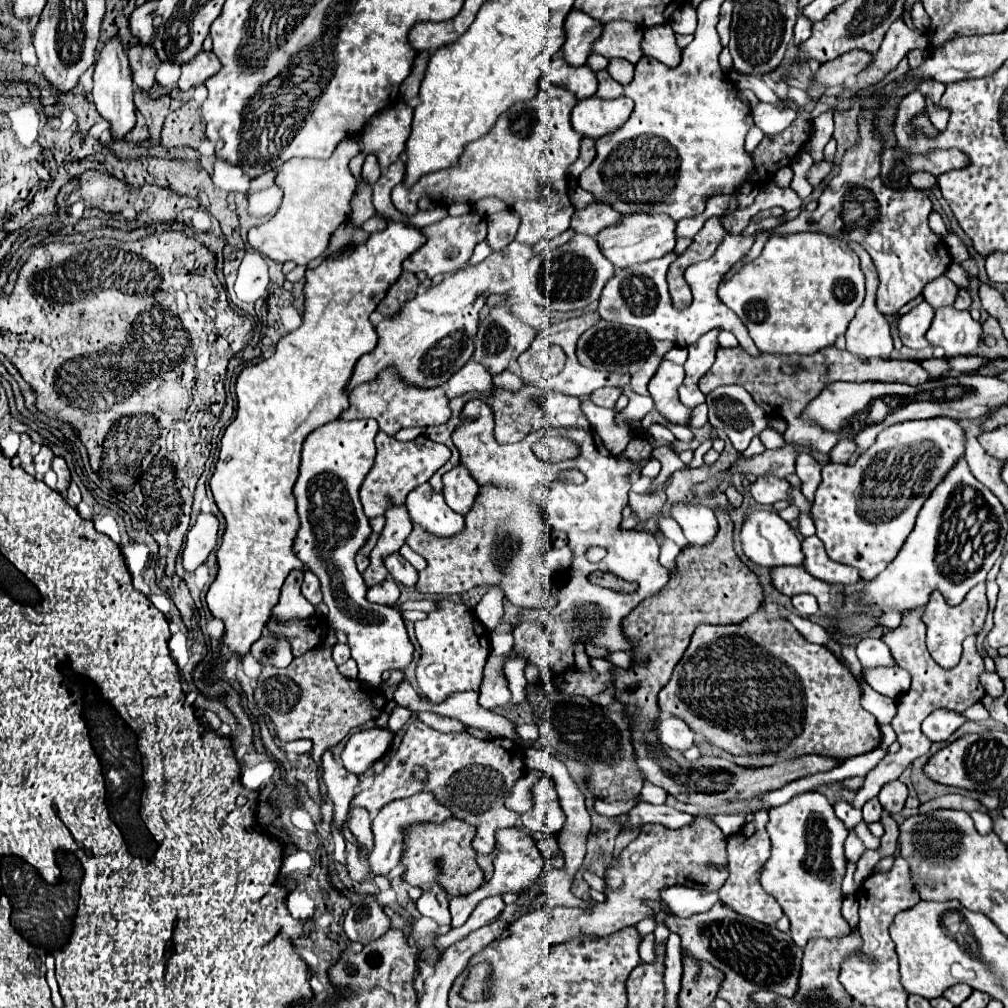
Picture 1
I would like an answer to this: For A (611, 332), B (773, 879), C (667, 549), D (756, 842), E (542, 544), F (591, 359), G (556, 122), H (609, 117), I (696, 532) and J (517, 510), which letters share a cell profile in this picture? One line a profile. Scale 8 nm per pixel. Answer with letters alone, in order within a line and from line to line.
A F
B
C
D
E J
G
H
I

